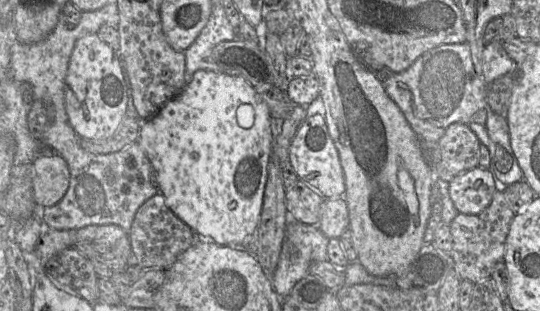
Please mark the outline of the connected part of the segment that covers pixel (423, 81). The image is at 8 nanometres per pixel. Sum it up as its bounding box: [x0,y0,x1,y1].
[383,42,524,186]

